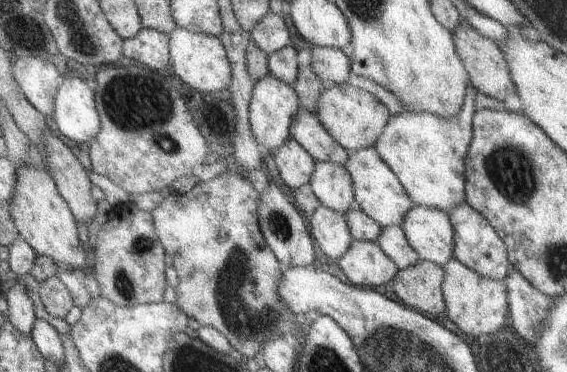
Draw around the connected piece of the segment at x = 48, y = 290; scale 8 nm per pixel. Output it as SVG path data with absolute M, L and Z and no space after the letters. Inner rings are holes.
M56 275L39 283L39 288L35 291L39 292L43 306L51 316L67 319L69 310L74 303L67 288L63 286L63 282Z

